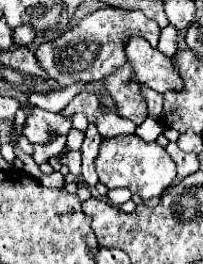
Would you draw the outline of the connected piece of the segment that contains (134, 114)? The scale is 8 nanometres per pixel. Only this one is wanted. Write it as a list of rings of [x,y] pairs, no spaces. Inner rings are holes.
[[[123,65],[117,73],[105,79],[105,89],[113,97],[117,113],[139,125],[147,117],[147,103],[139,93],[139,85],[127,85],[129,77],[131,77],[131,67]]]

